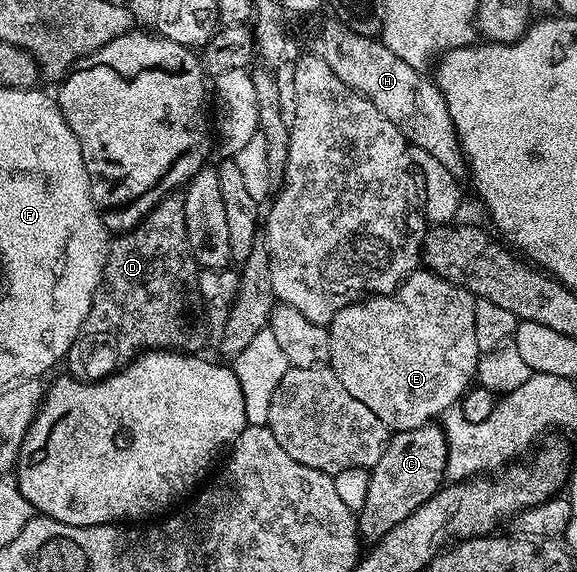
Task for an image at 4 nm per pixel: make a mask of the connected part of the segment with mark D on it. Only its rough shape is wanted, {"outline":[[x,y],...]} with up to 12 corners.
{"outline":[[182,194],[110,240],[66,374],[209,328]]}

